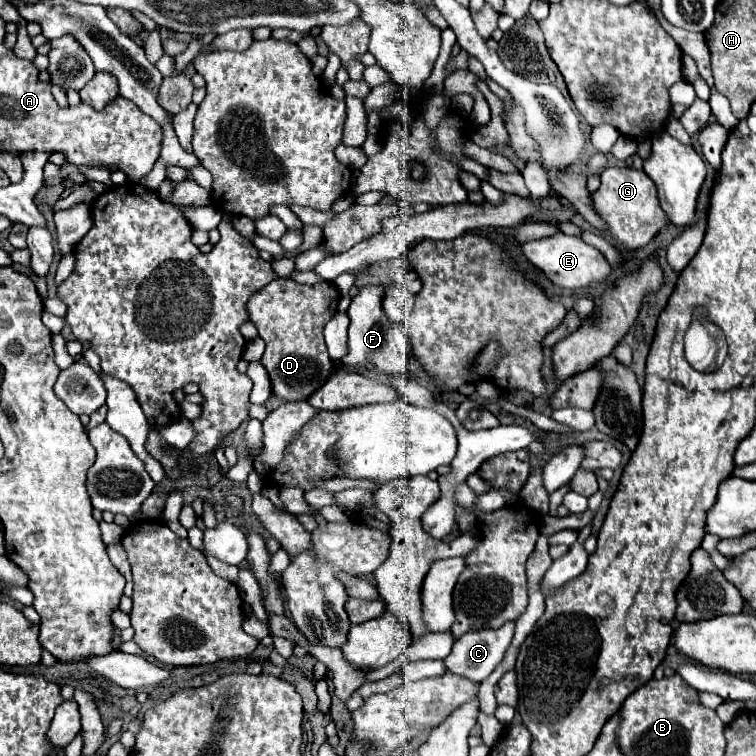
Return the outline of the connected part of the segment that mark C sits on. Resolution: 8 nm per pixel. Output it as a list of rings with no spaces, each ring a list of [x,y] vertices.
[[[505,623],[499,629],[469,631],[455,639],[451,653],[445,657],[445,667],[451,673],[465,675],[471,681],[481,683],[501,663],[511,639],[515,623]]]

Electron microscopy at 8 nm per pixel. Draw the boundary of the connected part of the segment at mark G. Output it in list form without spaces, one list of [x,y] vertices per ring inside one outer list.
[[[633,167],[605,169],[601,173],[601,187],[593,193],[593,205],[609,225],[613,243],[621,249],[645,247],[659,233],[659,229],[669,225],[669,217],[661,209],[655,183],[645,175],[645,171],[637,171]]]

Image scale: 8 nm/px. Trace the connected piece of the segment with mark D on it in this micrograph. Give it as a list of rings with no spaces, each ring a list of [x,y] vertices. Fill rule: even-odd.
[[[279,277],[251,295],[247,301],[247,313],[267,345],[261,363],[271,377],[275,395],[287,401],[305,401],[321,383],[325,383],[327,375],[331,375],[333,361],[329,359],[323,341],[323,327],[335,315],[337,303],[339,293],[335,285],[327,281],[301,285],[293,279]]]

